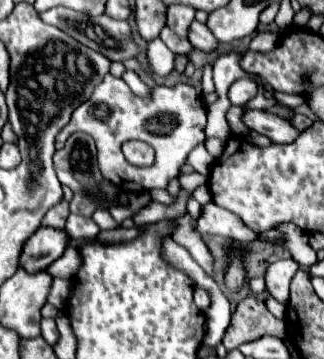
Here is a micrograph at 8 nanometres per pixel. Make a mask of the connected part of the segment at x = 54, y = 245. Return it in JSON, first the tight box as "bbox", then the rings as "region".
{"bbox":[21,228,69,272],"region":[[[39,228],[23,248],[21,254],[21,268],[27,272],[45,270],[53,260],[57,260],[67,248],[69,236],[65,230],[59,228]]]}

